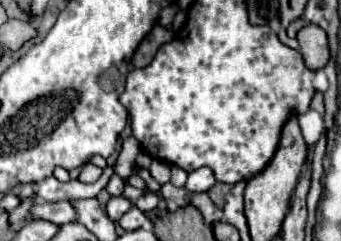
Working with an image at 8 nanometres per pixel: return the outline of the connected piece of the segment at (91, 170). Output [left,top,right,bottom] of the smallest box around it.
[77,164,101,184]

